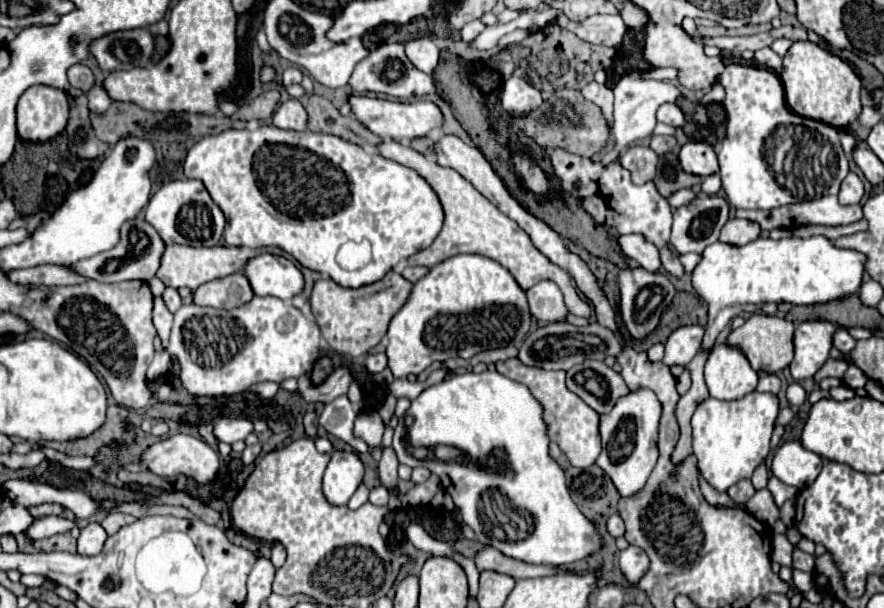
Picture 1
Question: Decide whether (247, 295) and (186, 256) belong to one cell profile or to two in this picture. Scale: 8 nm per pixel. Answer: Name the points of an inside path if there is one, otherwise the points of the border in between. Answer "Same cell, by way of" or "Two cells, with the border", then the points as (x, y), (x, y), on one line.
Two cells, with the border (194, 290), (197, 290), (201, 285), (204, 285), (205, 283), (217, 279), (222, 279), (223, 277), (234, 275), (235, 273), (243, 273)

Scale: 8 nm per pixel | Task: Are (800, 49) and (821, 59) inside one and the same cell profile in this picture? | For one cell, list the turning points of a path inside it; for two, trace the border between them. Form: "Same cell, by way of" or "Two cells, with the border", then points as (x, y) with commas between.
Same cell, by way of (809, 60)

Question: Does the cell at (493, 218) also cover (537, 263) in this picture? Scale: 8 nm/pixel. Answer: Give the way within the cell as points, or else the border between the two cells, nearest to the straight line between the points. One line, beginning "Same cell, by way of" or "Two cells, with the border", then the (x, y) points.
Same cell, by way of (533, 264)

